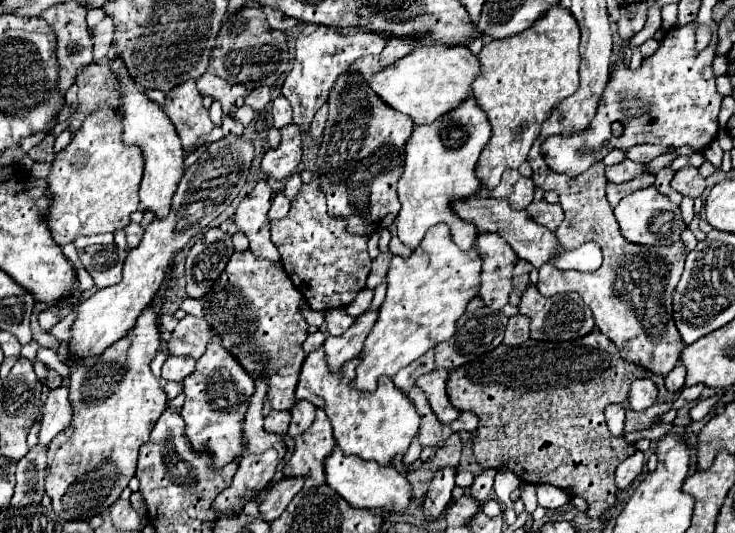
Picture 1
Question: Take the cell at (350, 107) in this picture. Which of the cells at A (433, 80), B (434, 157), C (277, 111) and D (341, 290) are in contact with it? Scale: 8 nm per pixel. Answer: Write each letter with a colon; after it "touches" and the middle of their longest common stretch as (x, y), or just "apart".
A: touches (380, 96)
B: touches (401, 170)
C: apart
D: touches (336, 217)

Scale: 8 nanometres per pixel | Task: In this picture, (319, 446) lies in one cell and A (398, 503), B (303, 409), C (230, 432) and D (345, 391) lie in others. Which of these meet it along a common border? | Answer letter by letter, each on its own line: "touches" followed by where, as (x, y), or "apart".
A: touches (324, 463)
B: touches (310, 425)
C: apart
D: touches (329, 422)

